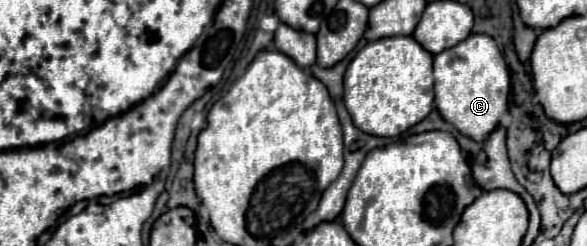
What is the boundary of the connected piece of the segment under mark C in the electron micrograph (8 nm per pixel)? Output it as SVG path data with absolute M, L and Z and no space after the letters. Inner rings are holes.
M471 33L467 39L441 51L433 59L437 111L463 135L483 141L507 111L509 97L509 71L493 37L485 33Z

